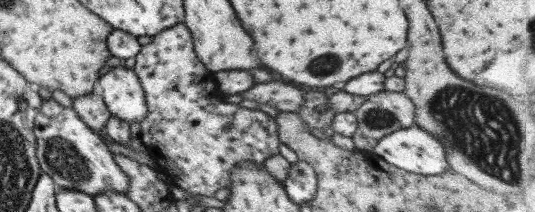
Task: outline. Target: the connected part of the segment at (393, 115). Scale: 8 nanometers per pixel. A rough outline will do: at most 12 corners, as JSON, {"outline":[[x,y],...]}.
{"outline":[[403,91],[370,95],[353,112],[357,130],[375,143],[415,125]]}

